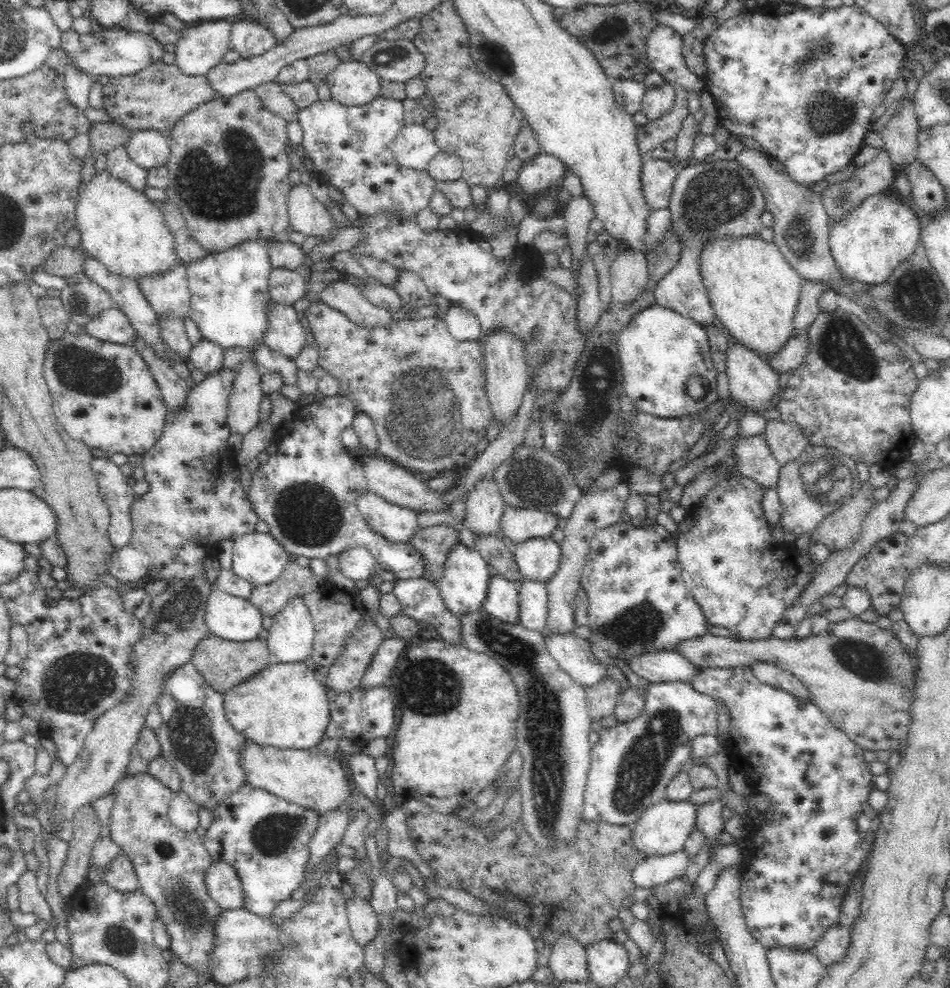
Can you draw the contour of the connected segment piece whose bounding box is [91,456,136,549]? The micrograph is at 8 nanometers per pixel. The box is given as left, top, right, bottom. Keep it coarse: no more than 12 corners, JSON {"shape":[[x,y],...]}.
{"shape":[[93,457],[99,491],[110,510],[108,537],[130,544],[136,496],[121,467]]}

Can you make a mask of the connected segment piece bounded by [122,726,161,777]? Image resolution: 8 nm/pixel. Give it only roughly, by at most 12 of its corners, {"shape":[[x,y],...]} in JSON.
{"shape":[[144,727],[130,752],[126,775],[147,772],[161,754],[156,733]]}

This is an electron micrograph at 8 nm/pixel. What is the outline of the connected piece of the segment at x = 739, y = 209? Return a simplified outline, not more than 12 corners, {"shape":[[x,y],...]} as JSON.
{"shape":[[736,159],[685,166],[668,209],[682,250],[649,294],[717,319],[698,268],[718,237],[758,235],[766,201]]}

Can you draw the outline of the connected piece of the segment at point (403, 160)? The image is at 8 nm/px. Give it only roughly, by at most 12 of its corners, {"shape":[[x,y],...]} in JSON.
{"shape":[[405,124],[390,149],[399,166],[427,171],[440,151],[432,131]]}

